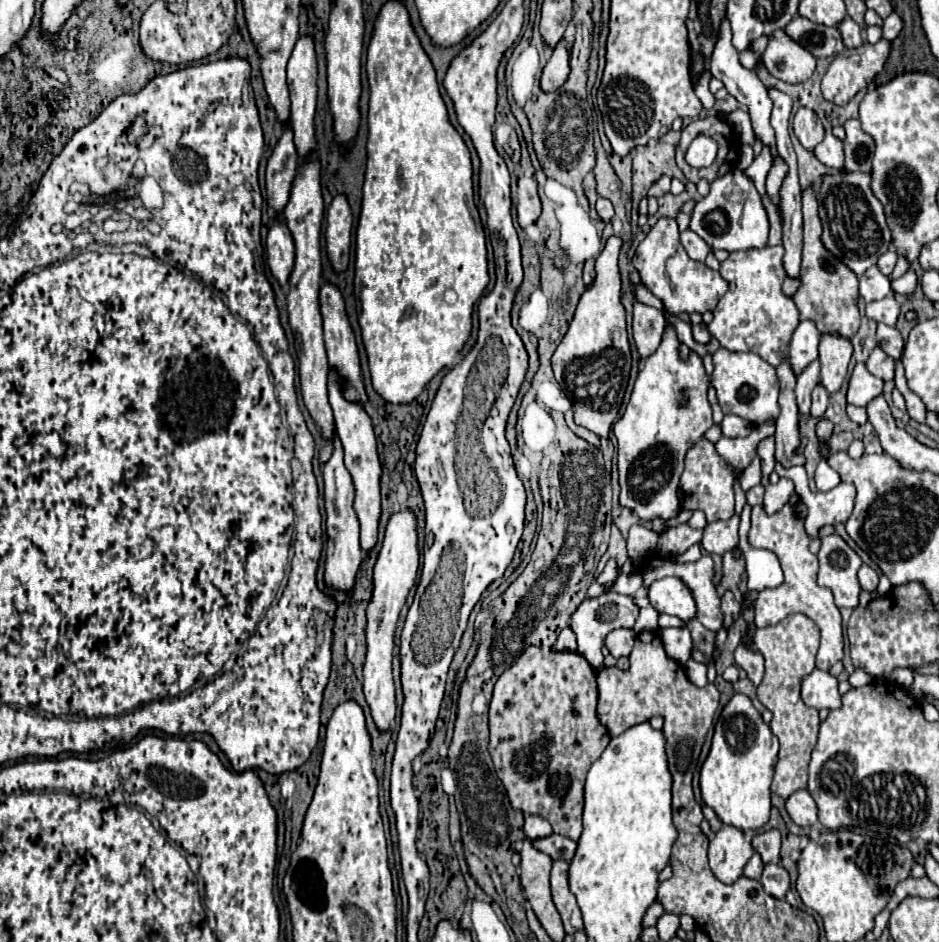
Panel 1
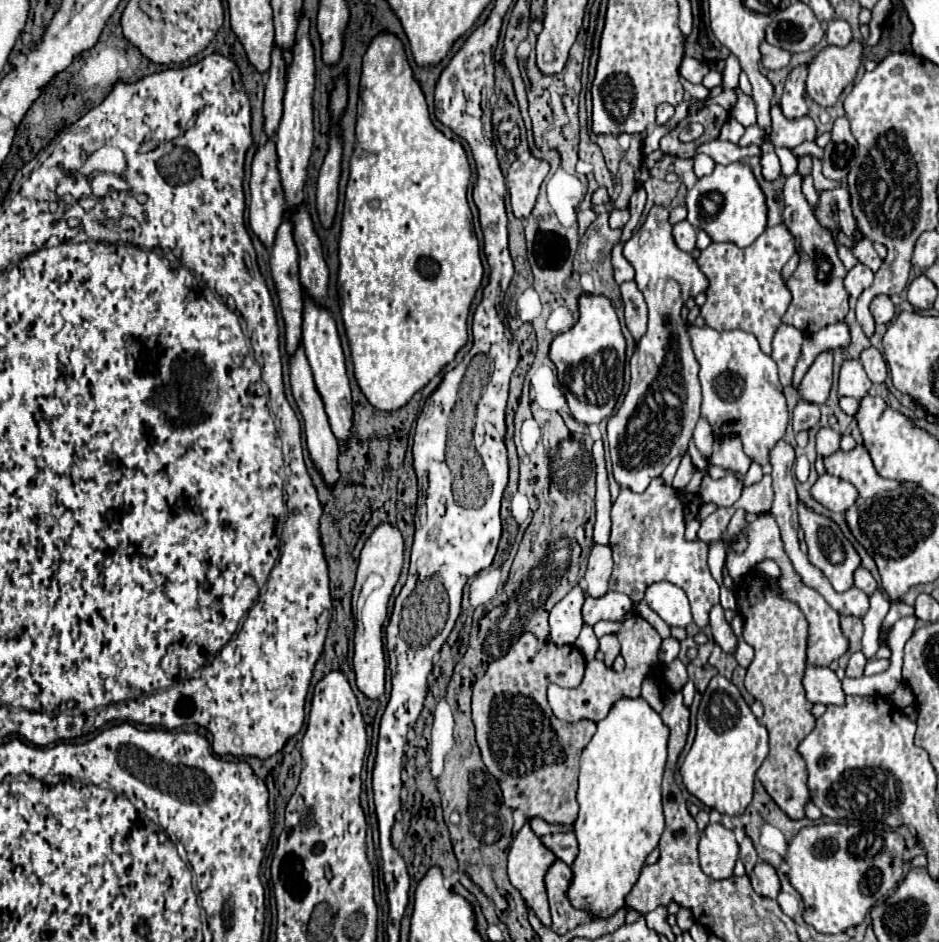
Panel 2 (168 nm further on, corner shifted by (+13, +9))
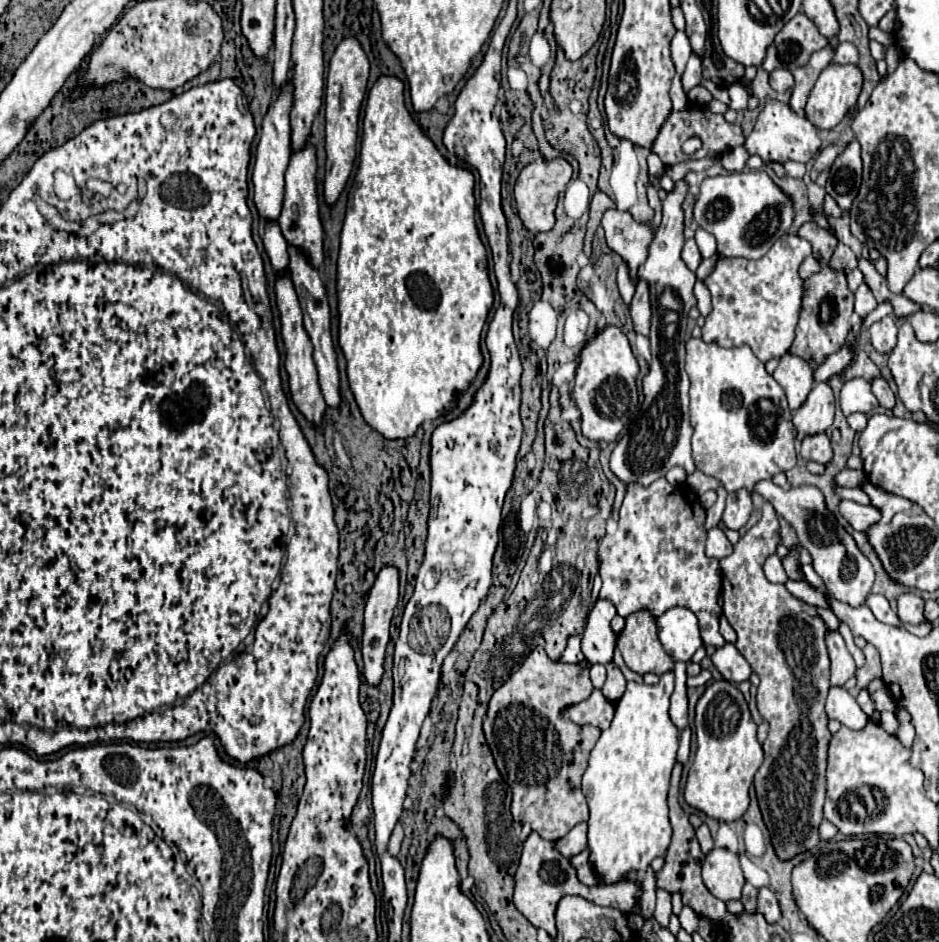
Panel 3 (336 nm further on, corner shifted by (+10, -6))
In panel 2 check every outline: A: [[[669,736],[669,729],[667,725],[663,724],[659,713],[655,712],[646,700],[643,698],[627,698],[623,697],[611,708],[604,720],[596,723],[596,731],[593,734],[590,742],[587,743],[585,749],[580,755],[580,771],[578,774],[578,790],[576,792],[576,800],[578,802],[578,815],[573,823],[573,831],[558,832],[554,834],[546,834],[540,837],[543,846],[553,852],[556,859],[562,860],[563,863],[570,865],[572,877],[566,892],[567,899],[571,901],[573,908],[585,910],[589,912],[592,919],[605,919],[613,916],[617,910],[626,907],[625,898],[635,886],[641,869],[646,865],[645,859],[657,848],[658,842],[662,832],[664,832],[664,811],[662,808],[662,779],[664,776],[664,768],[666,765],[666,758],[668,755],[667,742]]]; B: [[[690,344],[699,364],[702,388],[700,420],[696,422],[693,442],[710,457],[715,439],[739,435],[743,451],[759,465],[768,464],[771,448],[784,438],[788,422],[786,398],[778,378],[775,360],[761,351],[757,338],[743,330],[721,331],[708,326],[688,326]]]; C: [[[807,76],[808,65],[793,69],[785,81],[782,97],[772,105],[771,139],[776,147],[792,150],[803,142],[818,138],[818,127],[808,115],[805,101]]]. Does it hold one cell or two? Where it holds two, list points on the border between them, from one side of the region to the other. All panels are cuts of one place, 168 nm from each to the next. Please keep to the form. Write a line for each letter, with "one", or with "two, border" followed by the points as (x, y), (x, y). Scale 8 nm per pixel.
A: two, border (573, 831), (576, 839), (577, 853), (570, 865)
B: two, border (700, 417), (703, 416), (708, 421), (715, 438)
C: two, border (778, 103), (782, 113), (789, 119), (807, 115)

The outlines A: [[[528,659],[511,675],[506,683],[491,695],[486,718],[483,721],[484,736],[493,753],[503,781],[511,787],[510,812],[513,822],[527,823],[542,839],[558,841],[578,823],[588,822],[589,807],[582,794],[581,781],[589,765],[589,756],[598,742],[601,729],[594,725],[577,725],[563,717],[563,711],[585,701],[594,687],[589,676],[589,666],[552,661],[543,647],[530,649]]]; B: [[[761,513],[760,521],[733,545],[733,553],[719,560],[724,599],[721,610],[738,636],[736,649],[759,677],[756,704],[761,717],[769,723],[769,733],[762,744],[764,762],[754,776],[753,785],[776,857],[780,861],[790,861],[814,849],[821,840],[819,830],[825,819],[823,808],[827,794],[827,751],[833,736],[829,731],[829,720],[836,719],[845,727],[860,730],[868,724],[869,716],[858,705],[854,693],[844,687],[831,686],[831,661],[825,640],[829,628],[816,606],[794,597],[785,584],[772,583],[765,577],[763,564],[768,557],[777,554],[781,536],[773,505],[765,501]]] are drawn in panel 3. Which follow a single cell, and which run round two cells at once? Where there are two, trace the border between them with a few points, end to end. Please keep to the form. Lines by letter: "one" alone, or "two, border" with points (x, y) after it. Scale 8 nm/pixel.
A: one
B: two, border (830, 685), (824, 703), (824, 709), (829, 719)

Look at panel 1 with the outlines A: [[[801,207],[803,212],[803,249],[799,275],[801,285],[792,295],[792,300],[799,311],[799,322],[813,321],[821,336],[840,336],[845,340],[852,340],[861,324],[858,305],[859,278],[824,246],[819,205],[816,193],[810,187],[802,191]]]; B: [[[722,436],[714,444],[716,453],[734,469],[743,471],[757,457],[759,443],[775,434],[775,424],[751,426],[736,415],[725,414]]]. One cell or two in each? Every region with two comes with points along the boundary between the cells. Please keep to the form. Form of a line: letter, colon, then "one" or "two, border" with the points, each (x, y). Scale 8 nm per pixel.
A: one
B: two, border (752, 426), (744, 436), (723, 437)

